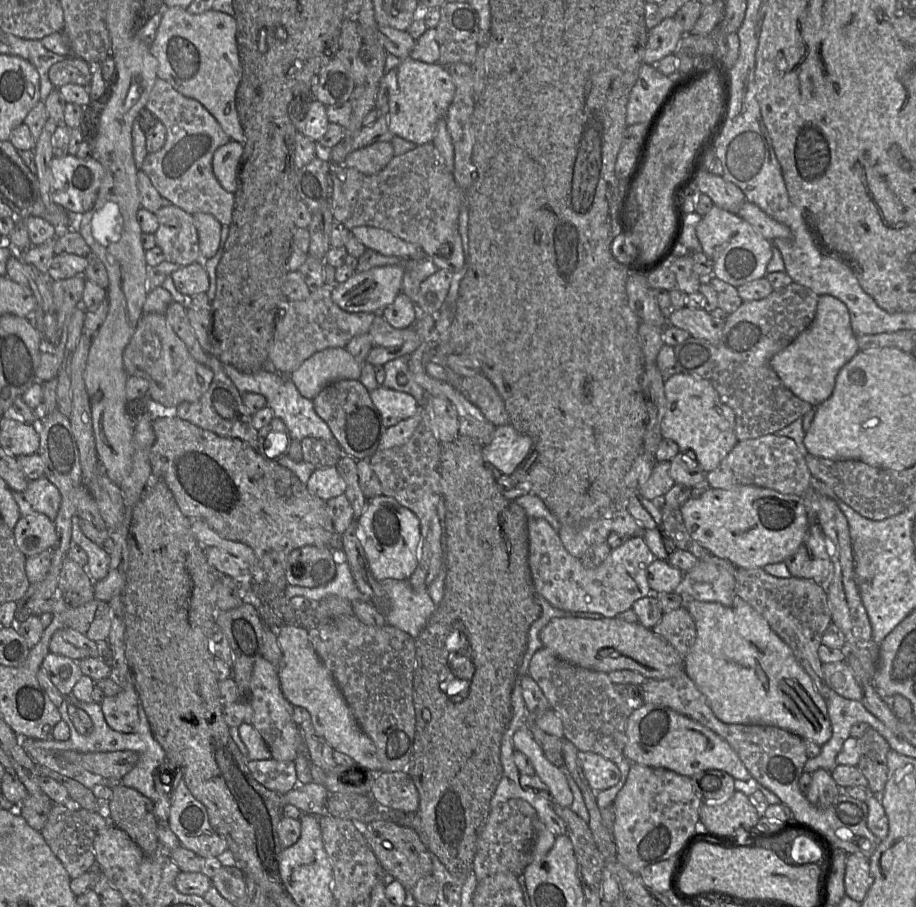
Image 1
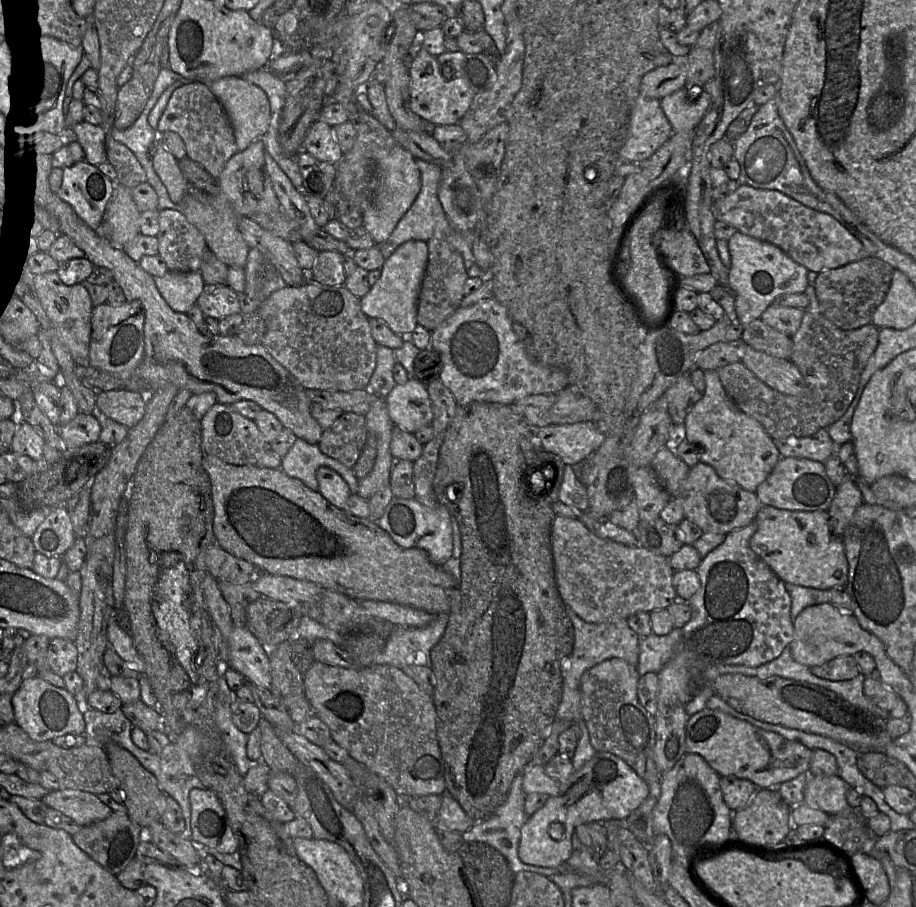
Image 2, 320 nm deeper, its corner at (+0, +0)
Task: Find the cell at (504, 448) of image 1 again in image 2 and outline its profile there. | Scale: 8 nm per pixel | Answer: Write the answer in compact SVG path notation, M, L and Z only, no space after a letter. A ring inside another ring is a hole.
M593 422L531 428L526 436L531 438L535 449L554 453L571 466L591 455L606 438Z

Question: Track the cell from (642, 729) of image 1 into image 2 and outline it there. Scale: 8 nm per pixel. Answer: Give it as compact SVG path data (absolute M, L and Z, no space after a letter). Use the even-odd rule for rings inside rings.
M705 708L691 715L686 725L686 751L703 757L720 776L736 776L753 782L758 789L774 789L781 783L808 771L813 750L798 741L789 740L778 733L763 730L719 710Z

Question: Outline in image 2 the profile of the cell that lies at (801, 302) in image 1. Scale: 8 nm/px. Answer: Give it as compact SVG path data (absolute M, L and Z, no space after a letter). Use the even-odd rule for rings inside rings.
M804 311L801 325L791 336L791 340L792 352L789 360L799 369L805 381L805 389L800 395L785 395L772 389L741 362L731 363L716 370L726 394L743 413L758 421L773 440L811 436L845 414L857 393L861 373L877 348L879 329L873 324L868 324L854 330L842 330L822 313Z

